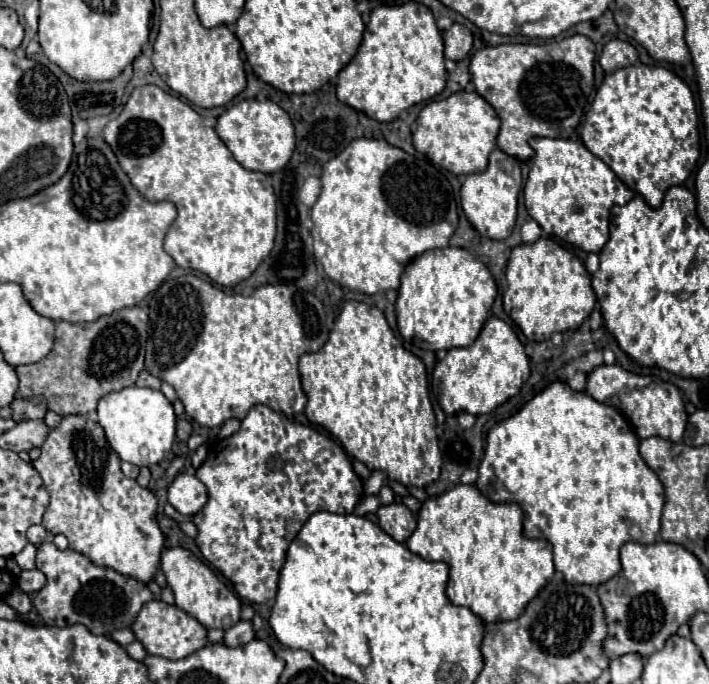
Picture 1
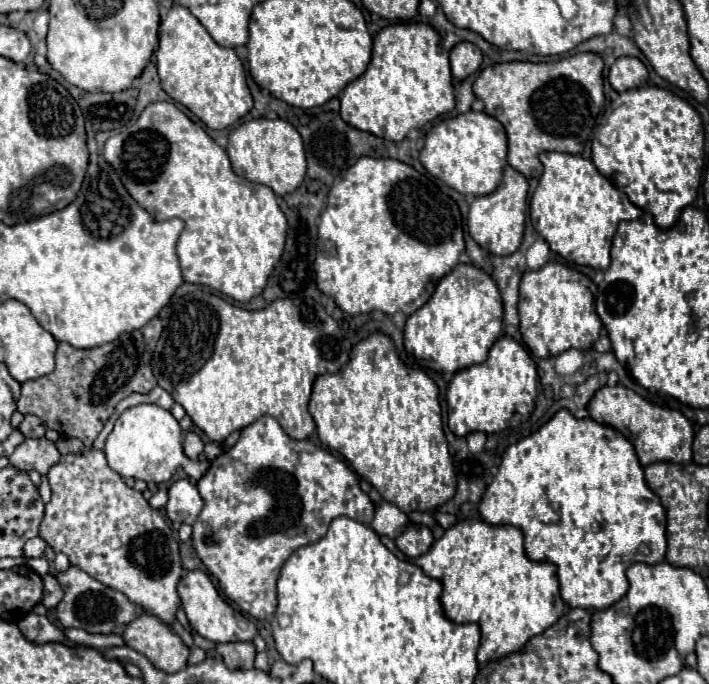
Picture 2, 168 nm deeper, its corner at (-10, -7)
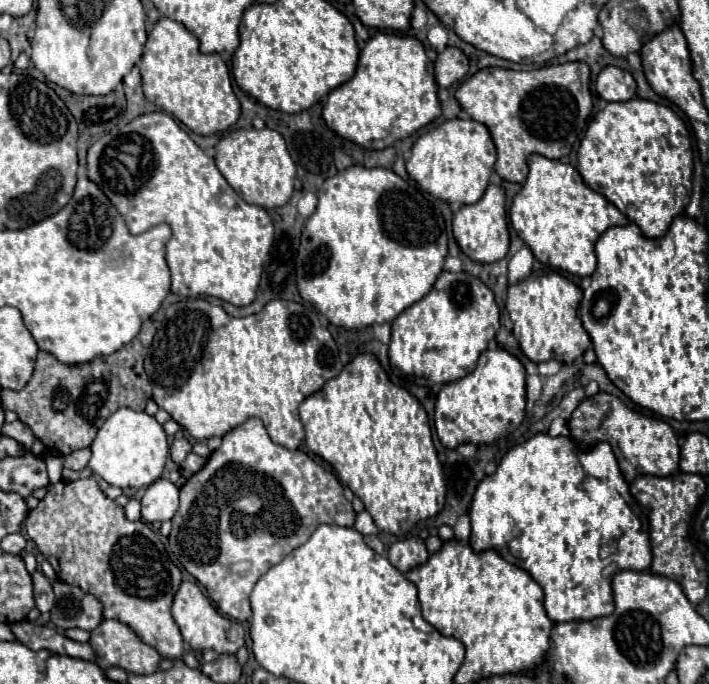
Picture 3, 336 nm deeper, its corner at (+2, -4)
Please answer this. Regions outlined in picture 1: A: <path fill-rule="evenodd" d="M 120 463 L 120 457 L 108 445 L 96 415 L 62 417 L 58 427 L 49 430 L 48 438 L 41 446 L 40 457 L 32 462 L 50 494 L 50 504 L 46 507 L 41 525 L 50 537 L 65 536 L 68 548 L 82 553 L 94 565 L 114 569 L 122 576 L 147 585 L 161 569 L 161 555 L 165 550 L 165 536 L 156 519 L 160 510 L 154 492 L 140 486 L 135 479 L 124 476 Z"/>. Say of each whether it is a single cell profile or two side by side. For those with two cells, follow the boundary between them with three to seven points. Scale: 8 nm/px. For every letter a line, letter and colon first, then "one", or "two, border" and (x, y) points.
A: one

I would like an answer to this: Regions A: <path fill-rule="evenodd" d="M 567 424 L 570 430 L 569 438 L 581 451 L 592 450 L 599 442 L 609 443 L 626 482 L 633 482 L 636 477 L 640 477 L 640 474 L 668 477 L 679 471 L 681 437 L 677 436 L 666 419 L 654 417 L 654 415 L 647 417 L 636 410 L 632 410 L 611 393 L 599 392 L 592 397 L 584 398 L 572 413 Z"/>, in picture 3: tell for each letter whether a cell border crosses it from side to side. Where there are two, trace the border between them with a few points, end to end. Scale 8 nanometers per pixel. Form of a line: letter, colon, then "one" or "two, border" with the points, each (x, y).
A: one

